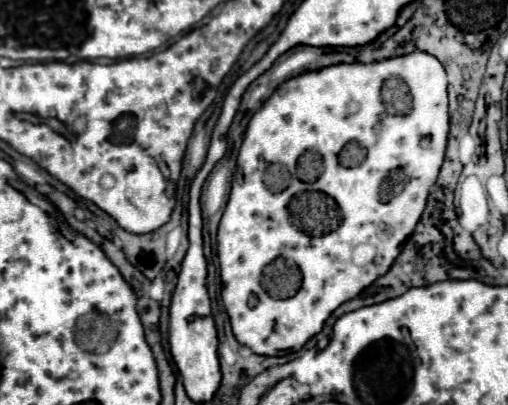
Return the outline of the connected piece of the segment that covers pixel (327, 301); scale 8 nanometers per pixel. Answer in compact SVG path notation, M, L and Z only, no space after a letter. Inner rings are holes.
M422 50L370 64L332 64L294 76L274 90L274 94L248 122L236 160L244 182L232 182L230 200L217 233L220 276L226 288L224 292L238 304L248 304L256 296L256 306L224 306L232 332L240 344L262 356L280 356L300 350L322 330L328 316L340 304L356 298L364 288L390 270L402 250L402 244L410 238L426 208L430 188L434 186L444 162L448 130L448 76L438 58ZM344 148L348 148L346 156L342 156ZM316 150L324 154L324 174L312 182L314 170L322 166L322 158L318 158L320 154ZM262 184L266 184L266 190L272 192L262 192ZM360 244L370 244L376 252L370 258L358 256L356 248ZM284 259L293 259L296 264Z

